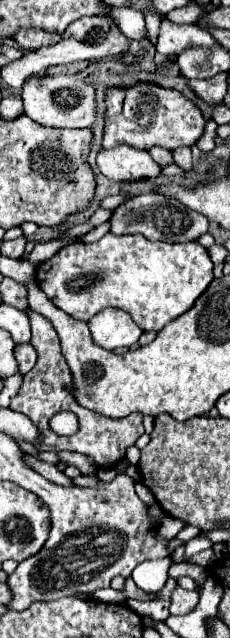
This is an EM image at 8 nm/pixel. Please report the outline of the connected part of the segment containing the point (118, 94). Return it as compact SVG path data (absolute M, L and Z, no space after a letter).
M138 82L128 88L110 86L106 88L104 102L104 148L128 144L138 150L148 150L150 146L176 150L180 146L196 144L200 132L204 130L204 116L200 108L174 88L164 88L152 82Z

